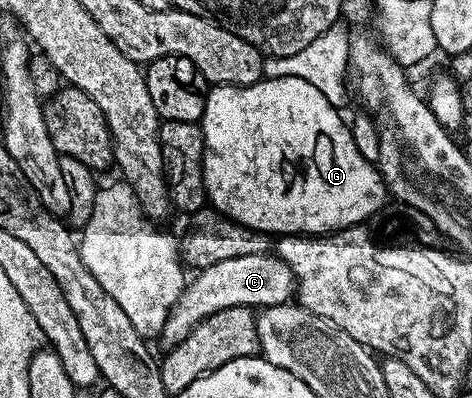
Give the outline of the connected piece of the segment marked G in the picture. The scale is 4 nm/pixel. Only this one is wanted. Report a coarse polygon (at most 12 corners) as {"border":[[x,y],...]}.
{"border":[[303,77],[205,96],[222,215],[277,237],[387,203],[334,100]]}

